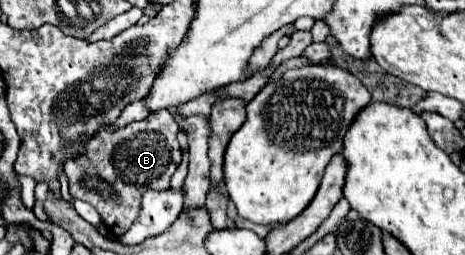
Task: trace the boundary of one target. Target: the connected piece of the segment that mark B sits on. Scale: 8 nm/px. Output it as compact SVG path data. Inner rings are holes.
M161 110L161 112L149 114L141 122L127 124L123 130L95 134L89 140L87 148L83 148L83 156L65 162L65 174L69 178L69 192L75 198L85 200L93 208L97 208L109 232L119 238L135 222L143 192L169 188L169 180L181 162L181 148L177 142L177 132L179 132L179 126L175 122L175 116L167 110ZM87 170L97 174L97 178L101 178L105 184L109 184L113 194L117 194L117 200L103 198L99 190L83 188L85 186L83 178Z

